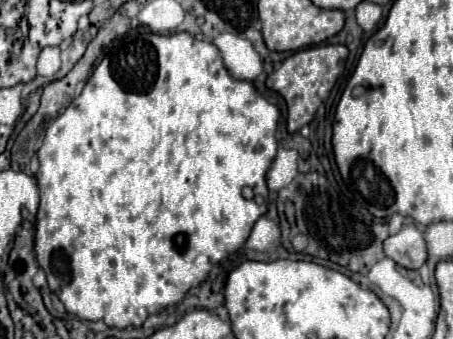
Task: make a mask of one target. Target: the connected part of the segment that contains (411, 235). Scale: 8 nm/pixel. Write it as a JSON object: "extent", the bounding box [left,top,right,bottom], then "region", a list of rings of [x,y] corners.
{"extent":[383,223,427,269],"region":[[[405,223],[397,235],[385,239],[383,247],[387,257],[405,269],[421,269],[427,261],[425,239],[415,223]]]}

